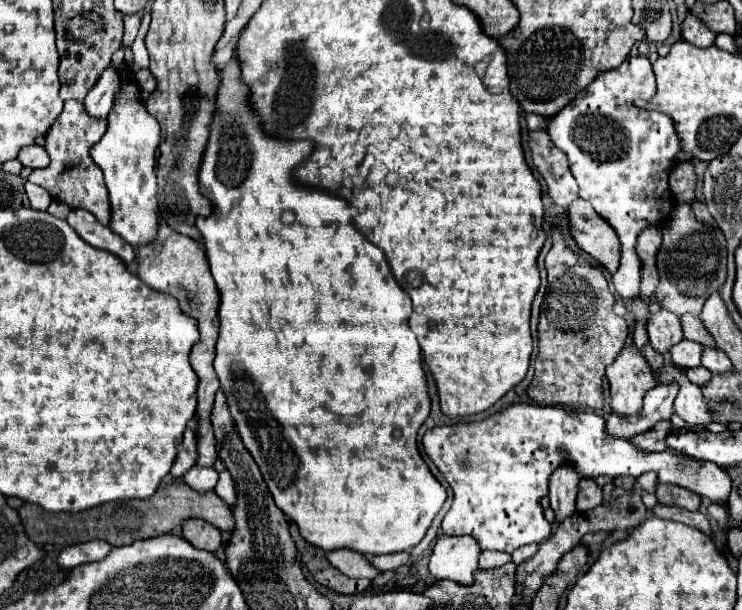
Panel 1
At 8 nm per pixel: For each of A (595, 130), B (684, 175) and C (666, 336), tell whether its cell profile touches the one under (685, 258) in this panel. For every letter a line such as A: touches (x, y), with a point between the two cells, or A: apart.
A: touches (668, 214)
B: touches (683, 204)
C: touches (671, 311)

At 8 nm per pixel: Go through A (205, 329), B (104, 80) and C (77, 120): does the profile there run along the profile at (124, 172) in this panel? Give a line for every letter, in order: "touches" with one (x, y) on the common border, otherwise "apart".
A: touches (152, 240)
B: touches (116, 94)
C: touches (102, 172)

